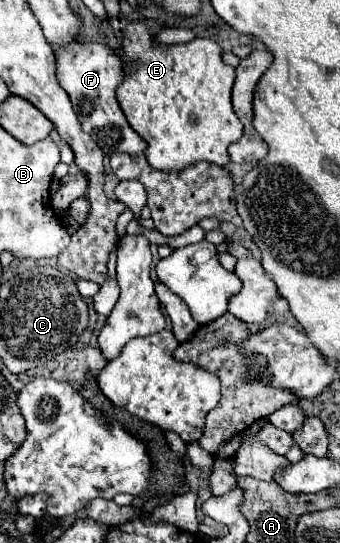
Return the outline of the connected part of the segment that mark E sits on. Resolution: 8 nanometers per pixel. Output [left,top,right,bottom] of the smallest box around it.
[118,23,242,171]

